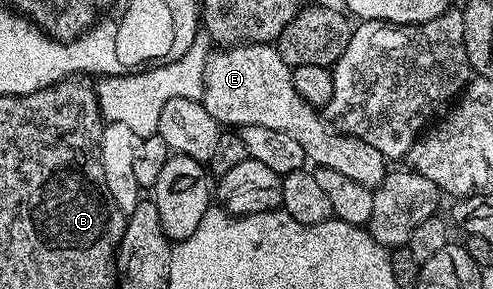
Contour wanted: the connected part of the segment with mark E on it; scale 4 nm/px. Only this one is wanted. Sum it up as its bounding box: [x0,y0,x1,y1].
[200,42,387,190]

